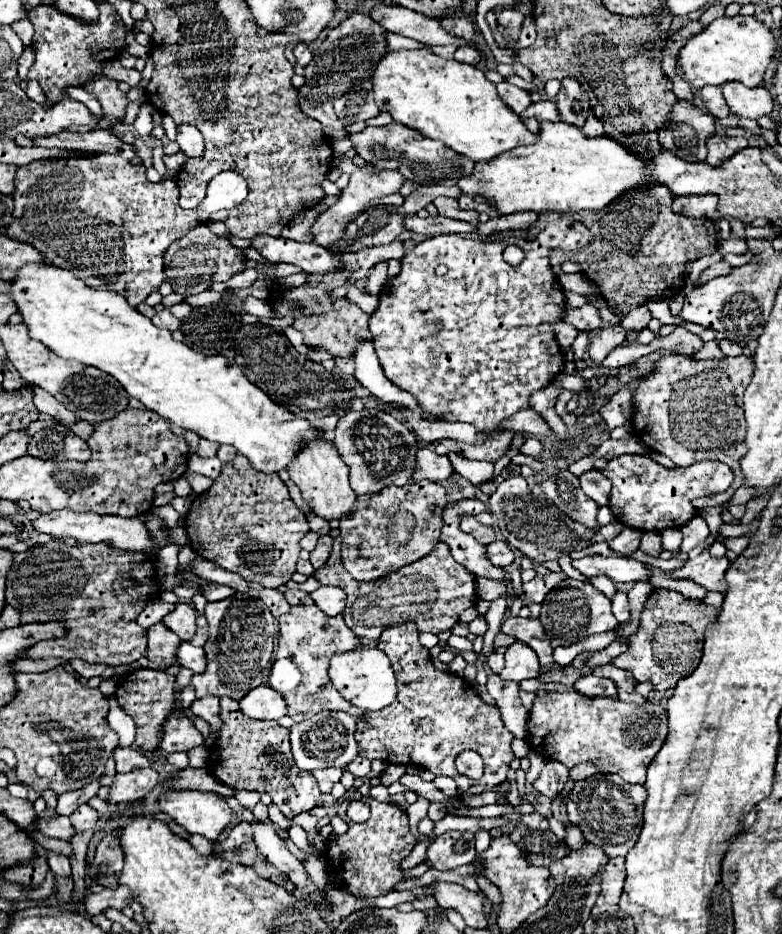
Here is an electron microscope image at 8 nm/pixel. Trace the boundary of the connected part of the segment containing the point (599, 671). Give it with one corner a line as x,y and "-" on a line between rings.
600,665
600,667
594,667
592,673
594,673
596,677
608,677
610,681
614,681
614,685
618,687
620,700
626,701
626,703
631,702
638,704
642,704
646,701
644,697
636,693
638,681
632,679
626,671
618,669
618,667
614,667
614,665

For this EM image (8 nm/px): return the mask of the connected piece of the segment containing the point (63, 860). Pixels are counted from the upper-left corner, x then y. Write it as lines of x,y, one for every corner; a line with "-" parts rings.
54,851
46,853
48,865
54,871
54,875
70,875
70,859
66,855
58,855

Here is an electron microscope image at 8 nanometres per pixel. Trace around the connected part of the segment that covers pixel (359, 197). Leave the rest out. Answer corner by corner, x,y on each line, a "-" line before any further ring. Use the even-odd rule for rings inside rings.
374,165
370,167
358,167
352,177
350,177
350,185
342,191
342,197
336,205
332,205
326,213
320,215
320,219
314,223
314,241
318,241
322,247
330,247
336,239
340,239
340,235
344,233
344,227
356,217
362,213
362,209
372,201
372,199
380,199
380,197
386,197
386,195
392,195
392,193
398,193
398,189
402,187
404,179
398,171
382,171
376,167
376,173
372,173

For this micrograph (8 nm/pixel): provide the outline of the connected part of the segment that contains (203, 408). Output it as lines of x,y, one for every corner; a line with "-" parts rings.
28,263
20,267
16,279
12,279
10,297
14,299
32,339
44,343
62,359
74,359
112,375
130,397
138,399
146,409
156,411
170,423
194,431
208,441
234,445
258,471
278,473
280,469
286,469
302,445
316,433
306,419
300,419
282,405
276,405
266,393
252,385
246,375
242,375
242,367
238,367
236,361
224,355
204,355
180,341
174,341
170,331
156,327
116,291
90,289
74,273
48,263

